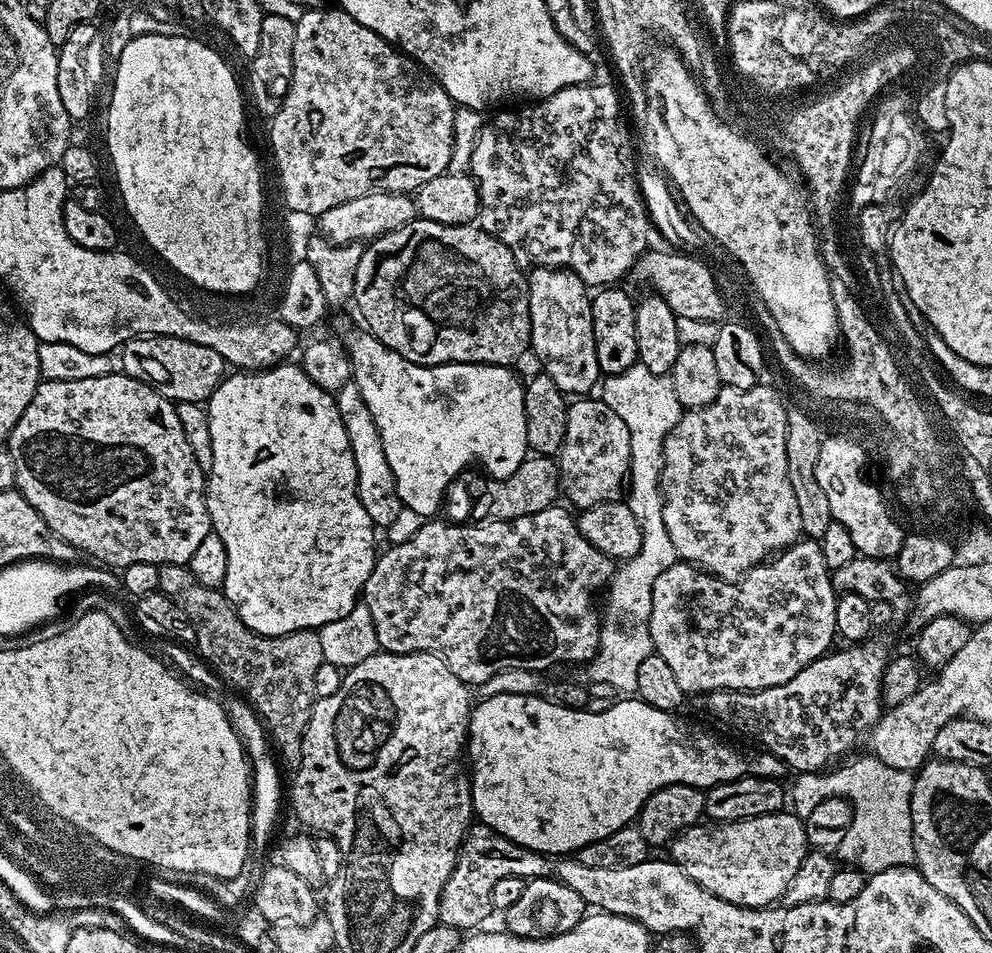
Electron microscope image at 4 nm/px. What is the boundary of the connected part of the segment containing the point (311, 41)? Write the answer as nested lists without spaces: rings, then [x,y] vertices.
[[[317,6],[317,7],[313,7],[313,8],[312,8],[312,9],[311,9],[311,10],[306,10],[306,11],[304,11],[304,13],[303,13],[303,14],[302,14],[302,18],[301,18],[301,19],[300,19],[300,20],[297,20],[297,21],[296,21],[296,33],[295,33],[295,34],[294,34],[294,70],[293,70],[293,71],[292,71],[292,81],[291,81],[291,82],[290,82],[290,86],[289,86],[289,87],[288,87],[288,92],[287,92],[287,94],[285,94],[285,95],[284,95],[284,99],[283,99],[283,100],[281,100],[281,101],[279,101],[279,104],[278,104],[278,107],[277,107],[277,108],[276,108],[276,109],[275,109],[275,111],[276,111],[276,110],[277,110],[277,112],[276,112],[276,117],[274,117],[274,118],[273,118],[273,120],[272,120],[272,156],[273,156],[273,158],[274,158],[274,159],[276,159],[276,172],[277,172],[277,174],[278,174],[278,175],[280,175],[280,188],[281,188],[281,190],[282,190],[282,191],[284,191],[284,200],[285,200],[285,202],[286,202],[286,203],[288,203],[288,208],[289,208],[289,210],[290,210],[290,211],[292,211],[292,212],[301,212],[301,214],[302,214],[302,215],[304,215],[304,216],[312,216],[312,218],[319,218],[319,217],[320,217],[320,216],[321,216],[321,214],[322,214],[322,213],[323,213],[323,212],[325,212],[325,211],[326,211],[326,210],[334,210],[334,206],[342,206],[342,202],[350,202],[350,201],[351,201],[351,200],[353,200],[353,199],[354,199],[354,198],[362,198],[362,197],[363,197],[363,196],[365,196],[365,194],[366,194],[366,193],[367,193],[367,192],[403,192],[403,193],[405,193],[405,194],[412,194],[412,193],[415,193],[415,191],[416,191],[416,189],[417,189],[417,188],[420,188],[420,187],[422,187],[422,185],[424,185],[424,184],[425,184],[425,183],[426,183],[426,182],[430,182],[430,178],[438,178],[438,177],[439,177],[439,176],[440,176],[440,175],[442,175],[442,173],[444,173],[444,172],[446,172],[446,171],[448,171],[448,163],[449,163],[449,162],[450,162],[450,158],[451,158],[451,154],[452,154],[452,149],[453,149],[453,148],[454,148],[454,146],[455,146],[455,134],[454,134],[454,118],[455,118],[455,112],[456,112],[456,110],[457,110],[457,105],[456,105],[456,104],[455,104],[455,103],[454,103],[454,101],[452,101],[452,99],[451,99],[451,98],[450,98],[450,94],[446,94],[446,90],[445,90],[445,89],[444,89],[444,87],[443,87],[443,86],[441,86],[441,84],[440,84],[440,83],[439,83],[439,82],[437,82],[437,80],[436,80],[436,79],[434,79],[434,78],[433,78],[433,76],[431,76],[431,75],[430,75],[430,73],[428,73],[428,72],[425,72],[425,71],[424,71],[424,69],[423,69],[423,68],[421,68],[421,67],[420,67],[420,65],[419,65],[419,64],[417,64],[417,63],[416,63],[416,61],[415,61],[415,60],[413,60],[413,59],[412,59],[412,57],[410,57],[410,56],[406,56],[406,55],[404,55],[404,53],[403,53],[403,52],[401,52],[401,51],[400,51],[400,49],[399,49],[399,48],[397,48],[397,47],[396,47],[396,45],[395,45],[395,44],[389,44],[389,43],[388,43],[388,41],[387,41],[387,40],[383,40],[383,38],[381,38],[381,37],[380,37],[380,36],[379,36],[379,35],[378,35],[378,34],[374,34],[374,30],[370,30],[370,29],[369,29],[369,28],[367,28],[367,27],[366,27],[366,26],[362,26],[362,22],[358,22],[358,21],[357,21],[357,20],[355,20],[355,19],[354,19],[354,18],[350,18],[350,14],[346,14],[346,13],[345,13],[345,12],[344,12],[344,11],[343,11],[343,10],[335,10],[335,11],[336,11],[336,12],[331,12],[331,10],[330,10],[330,9],[328,9],[328,8],[324,8],[324,6]]]

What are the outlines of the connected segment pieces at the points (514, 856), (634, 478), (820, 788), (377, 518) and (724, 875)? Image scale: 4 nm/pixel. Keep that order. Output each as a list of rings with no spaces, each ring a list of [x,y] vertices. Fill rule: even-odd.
[[[479,822],[473,823],[468,829],[468,835],[464,837],[464,845],[460,847],[454,870],[440,895],[439,923],[461,930],[479,929],[483,925],[480,923],[488,915],[493,915],[494,909],[490,902],[490,894],[501,878],[551,877],[553,872],[553,861],[545,853],[530,850],[526,844],[519,844],[498,834],[495,828]]]
[[[639,362],[633,364],[631,368],[627,368],[622,374],[604,376],[603,388],[602,398],[606,402],[606,406],[610,406],[610,410],[614,410],[614,414],[618,414],[618,418],[622,418],[622,422],[626,422],[626,430],[630,430],[630,468],[626,481],[626,496],[628,492],[626,503],[628,509],[634,514],[634,518],[638,520],[642,534],[642,546],[638,550],[638,554],[634,554],[634,558],[623,561],[612,573],[612,579],[606,588],[609,600],[608,616],[606,612],[606,619],[600,629],[600,645],[596,656],[583,665],[582,671],[585,676],[583,679],[589,685],[605,684],[606,687],[620,692],[616,694],[632,694],[635,693],[638,686],[640,663],[654,652],[652,639],[648,633],[654,578],[658,578],[658,574],[662,574],[662,570],[666,570],[666,566],[674,566],[678,563],[674,542],[670,542],[670,534],[666,534],[666,522],[662,522],[664,498],[660,495],[660,471],[664,465],[664,439],[668,437],[668,431],[680,421],[682,405],[679,396],[674,394],[674,382],[671,375],[650,374],[650,370],[646,370]]]
[[[865,755],[858,757],[857,760],[849,759],[844,762],[849,764],[841,763],[836,766],[841,768],[833,767],[823,774],[799,773],[792,788],[790,784],[791,811],[797,817],[803,818],[810,814],[810,810],[814,810],[814,806],[818,806],[818,802],[842,796],[851,803],[852,821],[848,824],[846,838],[842,838],[839,859],[845,865],[859,868],[865,874],[911,865],[916,859],[910,814],[913,773],[888,766],[876,755]]]
[[[348,380],[346,386],[338,389],[334,393],[334,399],[338,406],[338,414],[342,418],[342,426],[346,426],[350,454],[354,454],[356,493],[366,514],[370,514],[373,524],[377,529],[385,530],[390,526],[390,522],[397,517],[398,510],[402,505],[398,498],[394,470],[390,470],[390,462],[386,459],[386,450],[382,446],[382,434],[378,434],[378,426],[374,426],[374,418],[366,406],[366,402],[362,402],[362,394],[353,380]]]
[[[788,810],[771,812],[751,820],[729,820],[719,826],[708,826],[698,823],[681,832],[670,845],[670,858],[698,886],[710,890],[718,898],[728,900],[743,908],[766,908],[775,905],[790,886],[790,878],[798,870],[800,859],[809,852],[806,830],[799,819],[794,818]]]

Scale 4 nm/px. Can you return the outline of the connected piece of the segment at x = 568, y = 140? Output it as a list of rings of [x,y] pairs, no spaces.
[[[575,84],[569,88],[558,90],[539,102],[529,103],[528,108],[520,108],[517,112],[497,111],[492,121],[483,125],[474,146],[470,175],[478,182],[480,189],[480,214],[478,227],[486,230],[494,238],[498,238],[512,251],[517,264],[521,266],[539,266],[541,268],[567,268],[586,286],[612,286],[624,275],[635,269],[636,261],[644,255],[648,244],[648,228],[650,221],[644,200],[640,195],[637,183],[638,162],[632,157],[632,136],[624,129],[624,120],[620,117],[620,100],[616,92],[608,84]]]

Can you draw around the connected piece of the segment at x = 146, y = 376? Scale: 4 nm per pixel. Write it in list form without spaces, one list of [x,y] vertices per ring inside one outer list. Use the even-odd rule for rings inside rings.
[[[137,336],[135,340],[126,340],[122,345],[124,352],[124,365],[122,371],[125,376],[132,376],[135,380],[143,380],[144,383],[152,385],[167,400],[173,402],[194,402],[204,404],[212,397],[214,390],[219,386],[226,375],[226,365],[222,354],[210,350],[206,346],[198,346],[189,340],[174,338],[173,336]]]

